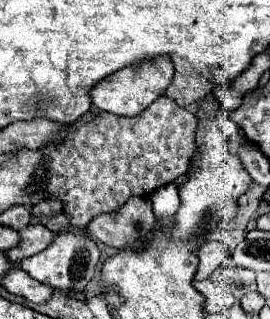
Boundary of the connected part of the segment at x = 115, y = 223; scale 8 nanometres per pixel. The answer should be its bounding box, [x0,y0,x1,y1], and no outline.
[87,196,157,250]

